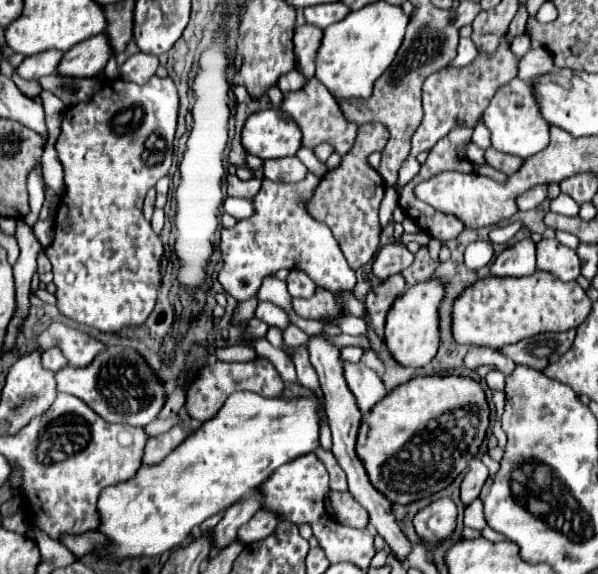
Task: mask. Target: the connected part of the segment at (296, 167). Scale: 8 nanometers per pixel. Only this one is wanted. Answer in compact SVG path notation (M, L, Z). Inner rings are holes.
M281 157L281 159L269 159L263 165L263 175L271 181L301 181L307 173L307 167L297 157Z

